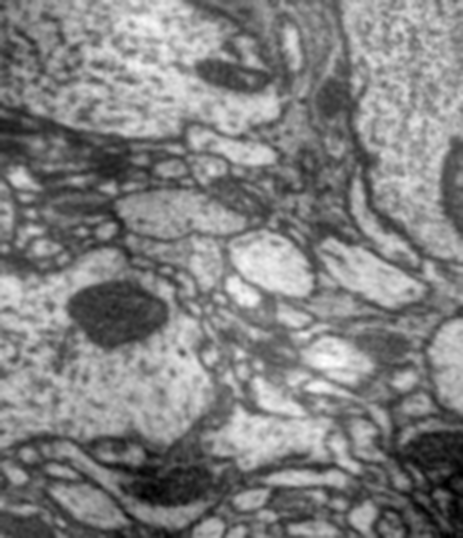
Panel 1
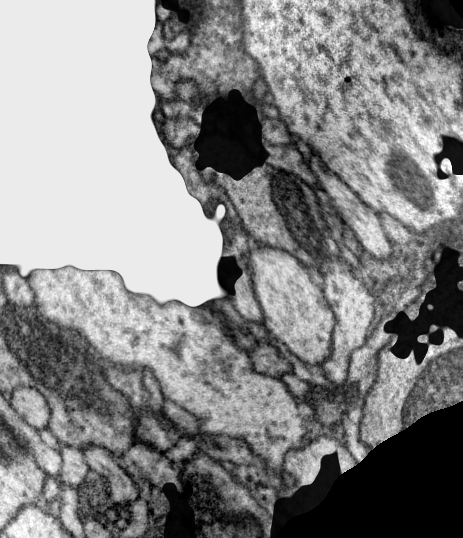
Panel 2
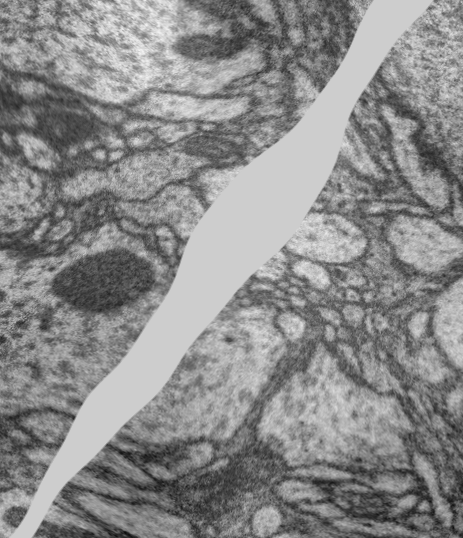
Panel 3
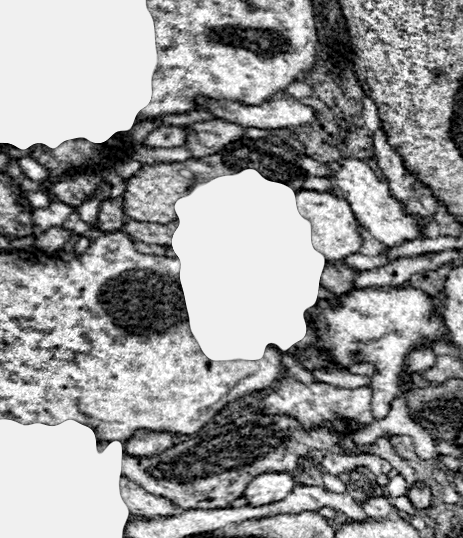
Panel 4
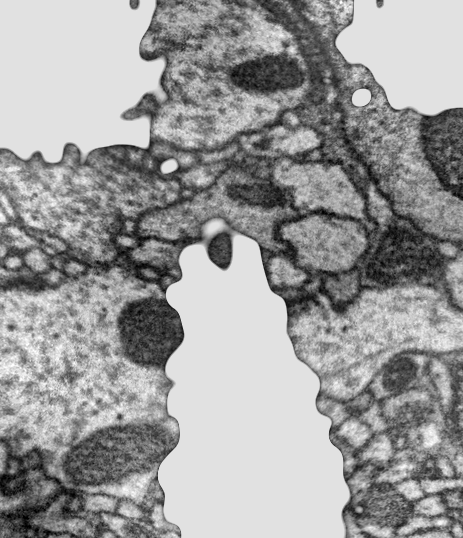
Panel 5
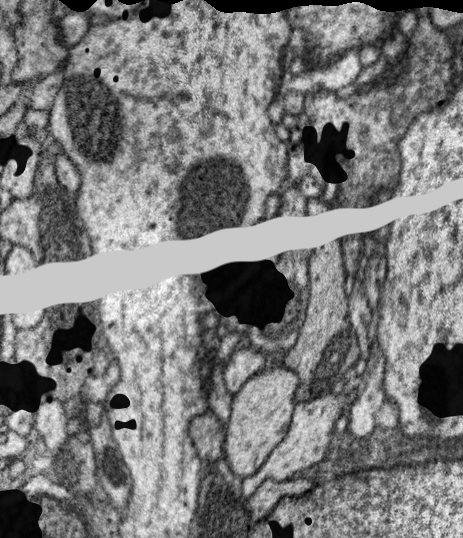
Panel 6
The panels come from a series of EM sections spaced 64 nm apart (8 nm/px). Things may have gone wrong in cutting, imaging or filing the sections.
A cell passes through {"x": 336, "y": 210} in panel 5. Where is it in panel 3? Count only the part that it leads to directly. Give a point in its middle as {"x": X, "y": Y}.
{"x": 417, "y": 241}

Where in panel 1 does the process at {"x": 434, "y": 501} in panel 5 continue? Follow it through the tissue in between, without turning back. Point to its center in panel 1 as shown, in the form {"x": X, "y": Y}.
{"x": 313, "y": 530}

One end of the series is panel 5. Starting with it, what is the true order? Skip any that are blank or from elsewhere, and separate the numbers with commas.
5, 6, 2, 4, 1, 3

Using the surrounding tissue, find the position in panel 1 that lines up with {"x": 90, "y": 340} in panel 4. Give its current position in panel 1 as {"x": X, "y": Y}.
{"x": 68, "y": 347}

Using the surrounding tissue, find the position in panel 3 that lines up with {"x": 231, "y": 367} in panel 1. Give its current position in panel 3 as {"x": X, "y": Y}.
{"x": 316, "y": 334}

